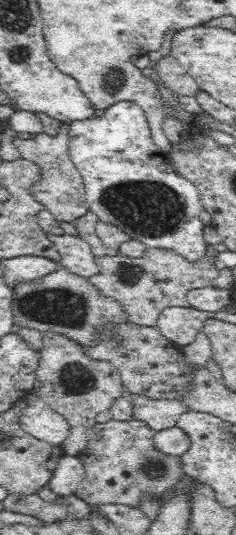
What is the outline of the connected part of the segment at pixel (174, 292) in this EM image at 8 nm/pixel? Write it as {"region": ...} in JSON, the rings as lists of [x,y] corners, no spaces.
{"region":[[[207,243],[205,246],[205,256],[194,262],[175,251],[160,248],[147,248],[142,258],[129,258],[122,254],[98,256],[95,261],[102,271],[87,280],[100,294],[120,302],[130,323],[156,327],[158,316],[164,308],[190,307],[187,293],[193,289],[211,287],[213,280],[219,276],[219,268],[215,264],[218,254],[214,252],[213,245]]]}

